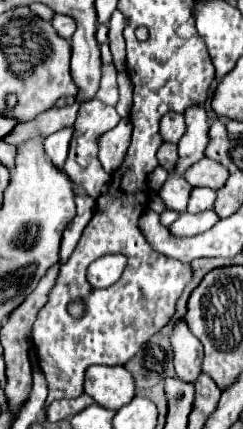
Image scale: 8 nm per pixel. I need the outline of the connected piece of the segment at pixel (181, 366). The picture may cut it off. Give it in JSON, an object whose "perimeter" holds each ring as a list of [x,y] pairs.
{"perimeter":[[[178,318],[174,322],[170,344],[174,352],[174,370],[176,376],[184,382],[194,382],[200,376],[200,364],[202,364],[202,342],[190,332],[184,318]]]}

